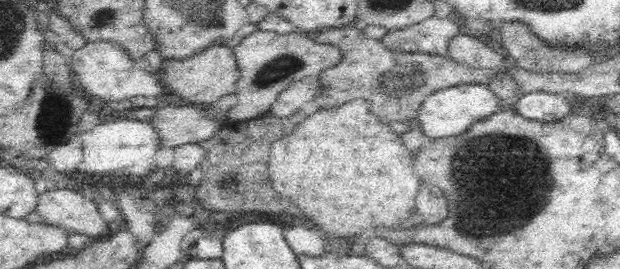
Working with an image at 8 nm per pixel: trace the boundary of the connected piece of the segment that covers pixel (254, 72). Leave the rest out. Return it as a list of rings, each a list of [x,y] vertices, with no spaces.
[[[257,29],[244,37],[232,50],[235,53],[240,77],[234,92],[238,102],[227,112],[227,121],[231,123],[244,123],[267,114],[268,108],[277,100],[279,93],[292,82],[317,78],[324,70],[334,67],[343,59],[343,53],[337,47],[319,44],[298,30],[279,34]]]

